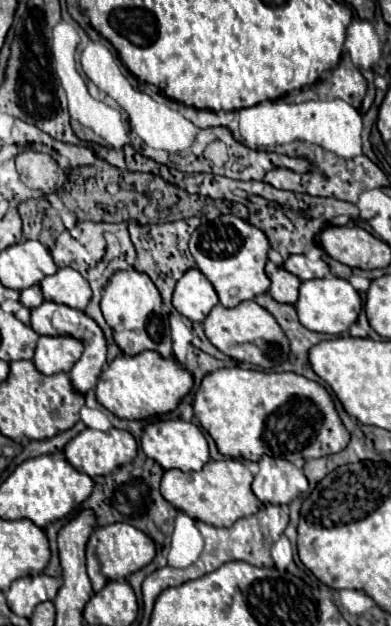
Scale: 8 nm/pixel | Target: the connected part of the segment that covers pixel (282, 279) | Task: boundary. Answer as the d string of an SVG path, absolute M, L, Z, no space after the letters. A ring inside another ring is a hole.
M274 261L266 263L266 275L272 281L270 285L270 295L280 301L280 303L296 303L298 299L298 287L300 287L300 279L292 273L288 273L284 269L284 265L278 265Z

